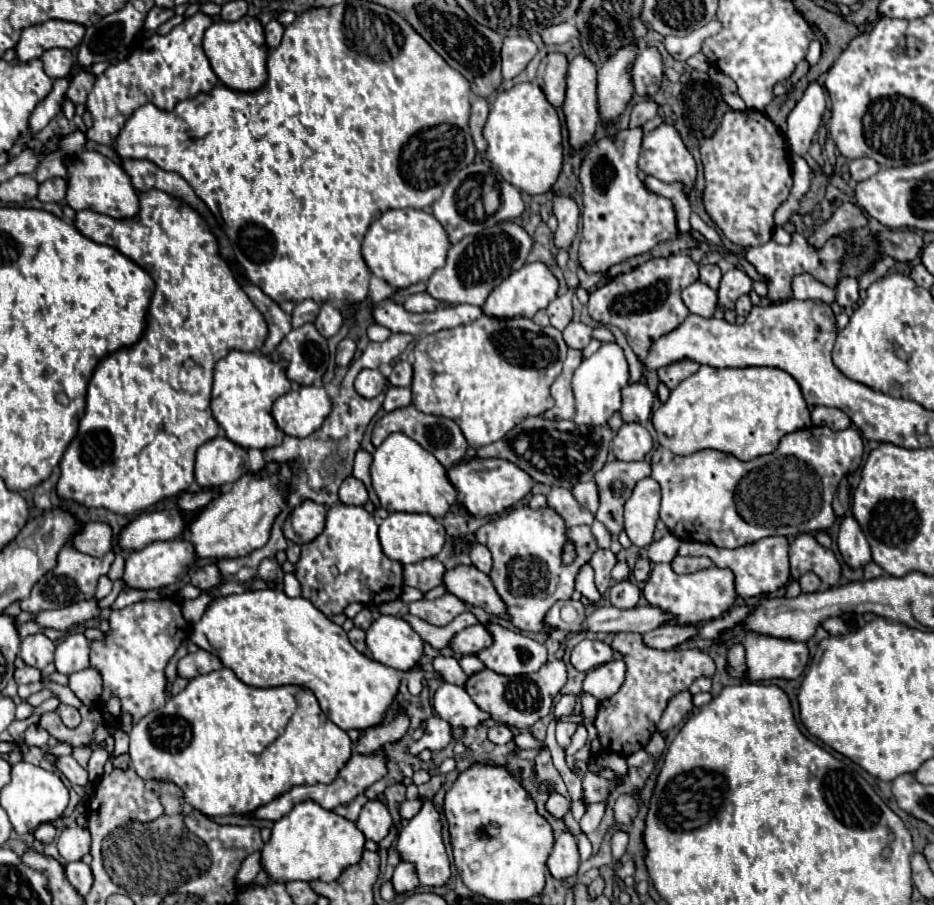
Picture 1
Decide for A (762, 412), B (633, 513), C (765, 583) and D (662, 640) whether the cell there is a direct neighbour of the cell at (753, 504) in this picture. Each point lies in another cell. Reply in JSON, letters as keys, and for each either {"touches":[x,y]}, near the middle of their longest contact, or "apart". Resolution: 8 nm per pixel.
{"A":{"touches":[731,454]},"B":{"touches":[659,493]},"C":{"touches":[739,546]},"D":"apart"}

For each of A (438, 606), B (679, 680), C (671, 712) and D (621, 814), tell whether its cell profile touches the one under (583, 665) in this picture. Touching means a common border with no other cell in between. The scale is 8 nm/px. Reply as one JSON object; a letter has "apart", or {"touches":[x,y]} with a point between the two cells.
{"A":"apart","B":{"touches":[612,649]},"C":"apart","D":"apart"}

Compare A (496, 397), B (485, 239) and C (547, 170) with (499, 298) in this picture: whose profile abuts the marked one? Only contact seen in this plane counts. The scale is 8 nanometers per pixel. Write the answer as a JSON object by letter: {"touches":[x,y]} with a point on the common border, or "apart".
{"A":{"touches":[506,318]},"B":{"touches":[502,281]},"C":"apart"}

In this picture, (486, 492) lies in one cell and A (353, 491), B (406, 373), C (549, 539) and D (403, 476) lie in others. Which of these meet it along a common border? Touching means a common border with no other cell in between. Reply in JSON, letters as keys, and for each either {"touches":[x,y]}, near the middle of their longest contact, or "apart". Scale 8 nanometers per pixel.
{"A":"apart","B":"apart","C":{"touches":[504,512]},"D":{"touches":[452,486]}}

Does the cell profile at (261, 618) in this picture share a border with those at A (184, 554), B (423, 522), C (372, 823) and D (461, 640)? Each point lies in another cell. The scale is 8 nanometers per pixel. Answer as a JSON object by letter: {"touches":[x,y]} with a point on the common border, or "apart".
{"A":"apart","B":"apart","C":"apart","D":"apart"}

